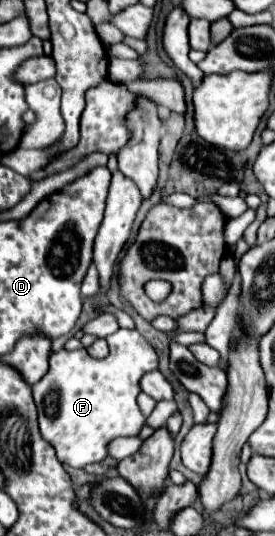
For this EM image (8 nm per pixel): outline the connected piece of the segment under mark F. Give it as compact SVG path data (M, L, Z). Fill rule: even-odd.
M119 329L107 337L109 355L105 359L90 359L85 348L67 351L61 349L51 355L47 375L33 385L33 399L39 409L39 429L61 463L83 469L89 463L99 463L107 457L107 445L117 437L137 437L145 425L145 417L137 405L137 395L141 393L139 381L143 373L157 369L157 353L135 329Z

